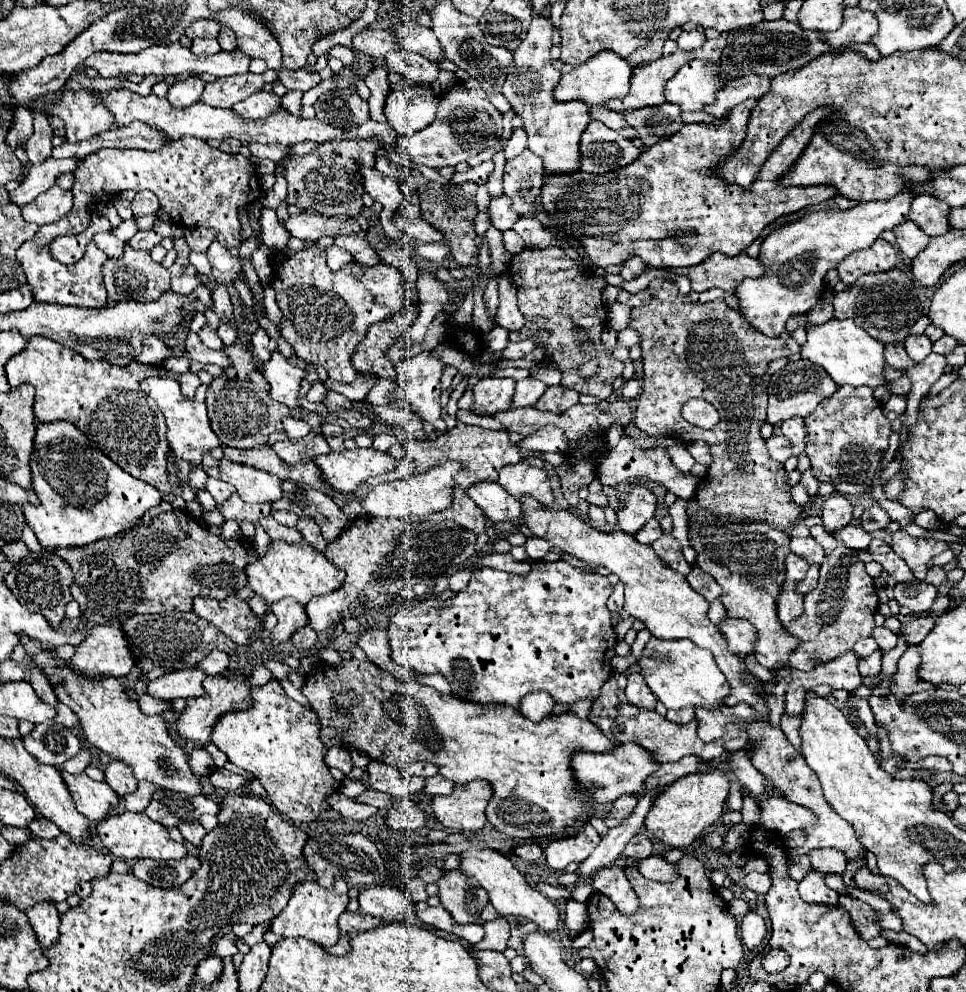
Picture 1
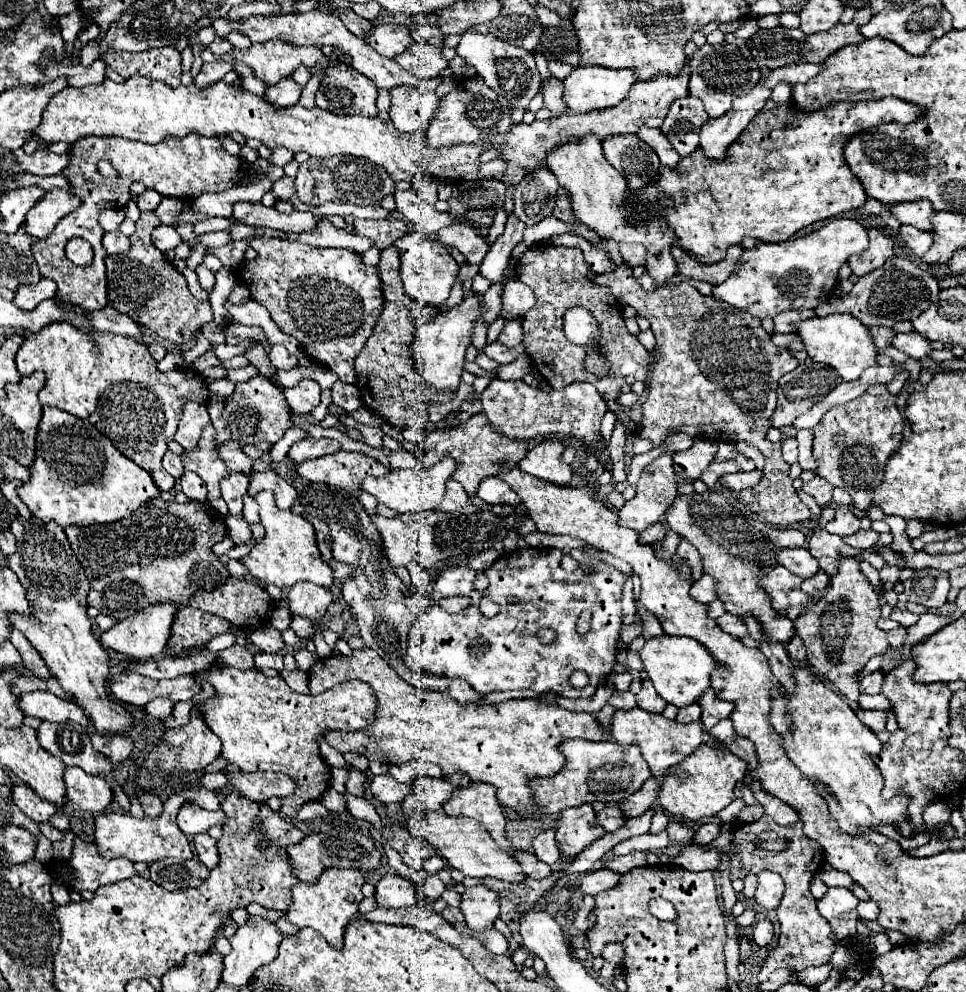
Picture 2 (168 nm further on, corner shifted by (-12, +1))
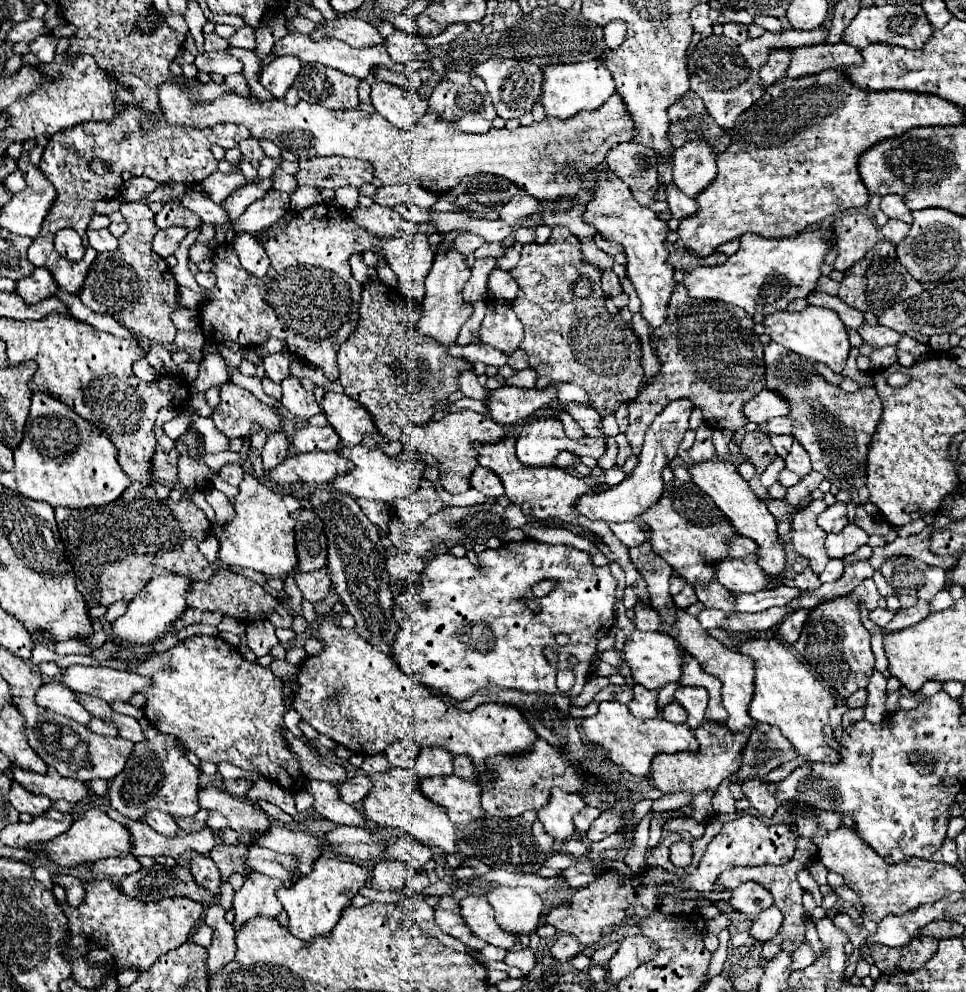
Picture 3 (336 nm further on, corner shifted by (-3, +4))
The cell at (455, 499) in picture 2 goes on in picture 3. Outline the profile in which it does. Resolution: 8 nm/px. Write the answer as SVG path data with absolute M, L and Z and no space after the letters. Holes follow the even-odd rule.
M422 480L422 484L418 484L418 492L414 492L414 496L394 500L392 510L394 510L394 516L400 518L404 524L418 526L430 514L438 512L442 506L444 504L438 498L438 494L436 494L434 486L430 484L430 480Z

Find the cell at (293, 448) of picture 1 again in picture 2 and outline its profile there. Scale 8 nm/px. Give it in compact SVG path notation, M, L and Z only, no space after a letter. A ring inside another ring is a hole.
M307 437L303 441L297 441L291 445L289 449L289 457L295 461L295 463L303 463L307 459L315 459L315 457L323 457L323 455L329 455L329 453L335 453L339 451L341 445L333 439L313 439L313 437Z

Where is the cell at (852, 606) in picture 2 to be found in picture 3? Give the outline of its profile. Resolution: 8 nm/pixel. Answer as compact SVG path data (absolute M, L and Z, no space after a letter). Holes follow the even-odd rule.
M866 579L852 594L842 596L842 598L836 598L836 600L830 600L830 602L824 602L824 604L818 604L812 610L812 614L808 616L808 620L806 620L806 624L802 628L802 634L800 634L798 642L794 644L794 648L802 654L802 658L810 666L810 672L818 680L826 682L840 698L848 698L852 692L856 692L860 688L866 688L868 682L870 682L870 676L874 672L874 654L870 650L870 632L860 622L860 606L866 604L870 610L874 610L878 606L880 597L881 595L874 581L872 579Z

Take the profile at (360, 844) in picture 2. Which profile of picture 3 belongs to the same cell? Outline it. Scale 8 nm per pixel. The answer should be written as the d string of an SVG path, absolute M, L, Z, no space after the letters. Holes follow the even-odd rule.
M252 844L248 850L246 868L250 868L250 872L260 872L264 876L278 880L290 880L292 876L300 874L298 864L292 856L282 856L268 848L260 848L256 844Z

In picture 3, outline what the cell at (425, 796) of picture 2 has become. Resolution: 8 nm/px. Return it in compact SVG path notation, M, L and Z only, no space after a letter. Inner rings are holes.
M422 748L416 762L416 772L420 774L420 778L450 776L454 774L452 760L454 758L444 748Z

